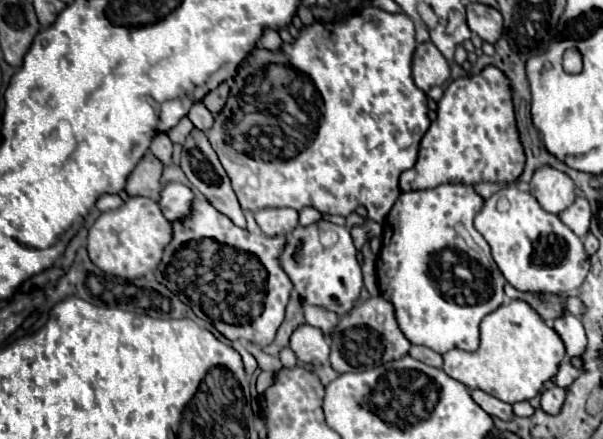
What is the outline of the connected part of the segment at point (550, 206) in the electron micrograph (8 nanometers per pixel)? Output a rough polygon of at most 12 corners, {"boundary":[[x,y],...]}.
{"boundary":[[555,168],[535,170],[531,196],[551,214],[575,202],[575,184]]}

